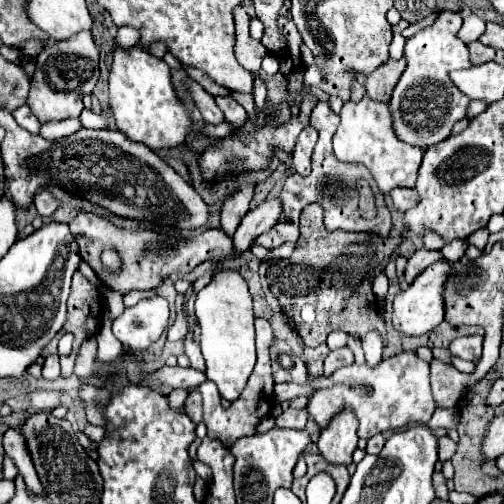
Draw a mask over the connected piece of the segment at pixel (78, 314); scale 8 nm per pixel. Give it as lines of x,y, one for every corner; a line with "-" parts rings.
82,272
74,274
72,280
72,292
68,296
68,316
66,322
62,326
62,330
52,338
52,342
48,346
44,346
42,356
50,356
56,354
56,346
62,334
74,334
74,344
72,344
72,352
68,356
60,356
60,366
62,366
62,376
70,376
74,370
74,358
78,354
80,344
94,336
100,328
100,320
98,320
98,292
94,290
94,286
84,278

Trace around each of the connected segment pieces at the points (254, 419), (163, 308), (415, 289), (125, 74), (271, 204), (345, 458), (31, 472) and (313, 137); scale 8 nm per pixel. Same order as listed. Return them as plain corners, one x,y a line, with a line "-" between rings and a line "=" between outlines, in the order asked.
256,318
256,348
258,348
258,362
254,366
254,372
242,392
242,396
230,404
230,408
222,406
222,398
218,394
218,388
214,382
206,380
200,386
202,398
204,398
204,424
208,428
208,436
212,436
212,440
220,440
224,446
232,446
238,438
244,436
252,436
258,422
264,418
264,414
268,416
272,410
272,372
270,372
270,360
268,360
268,348
272,344
272,328
268,324
268,320
264,318
=
162,296
140,300
135,306
125,308
112,324
114,336
128,344
132,350
146,350
166,330
170,317
169,304
=
440,260
440,264
432,264
432,268
426,268
416,280
394,298
394,312
392,312
392,324
394,328
404,336
422,336
426,332
432,332
442,320
444,320
444,302
442,302
442,288
444,280
450,272
450,262
=
118,46
114,48
114,64
108,82
110,108
114,112
116,126
130,140
142,142
152,150
174,148
180,146
186,140
186,134
192,132
190,116
174,94
168,64
146,52
142,46
132,46
128,50
=
268,198
256,210
250,210
242,218
242,222
240,222
240,226
238,226
236,234
234,234
234,256
238,258
246,250
250,250
252,242
262,232
272,228
272,224
276,224
278,218
280,218
280,200
278,198
274,198
274,200
=
350,408
332,416
326,428
320,430
318,450
330,464
350,464
358,442
358,418
=
16,428
6,430
6,434
4,434
4,450
14,460
14,464
18,466
18,472
24,476
26,486
30,490
34,490
36,494
46,496
46,492
42,490
42,484
40,484
40,480
36,476
36,470
34,470
32,458
30,458
30,452
26,448
26,440
24,440
24,436
22,436
20,430
16,430
=
306,126
298,136
296,148
292,152
292,160
294,160
294,170
302,176
310,174
310,158
312,158
316,140
318,140
318,132
312,126

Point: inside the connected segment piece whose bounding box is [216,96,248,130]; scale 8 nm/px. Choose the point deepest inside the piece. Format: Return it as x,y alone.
234,114

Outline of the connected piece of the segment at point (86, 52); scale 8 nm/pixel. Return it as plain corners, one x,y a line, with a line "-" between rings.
80,32
80,36
74,36
72,40
52,42
46,46
46,50
36,58
34,84
30,86
30,94
26,100
40,124
50,120
78,118
82,114
82,96
92,94
100,76
98,58
100,52
92,40
92,34
88,32

